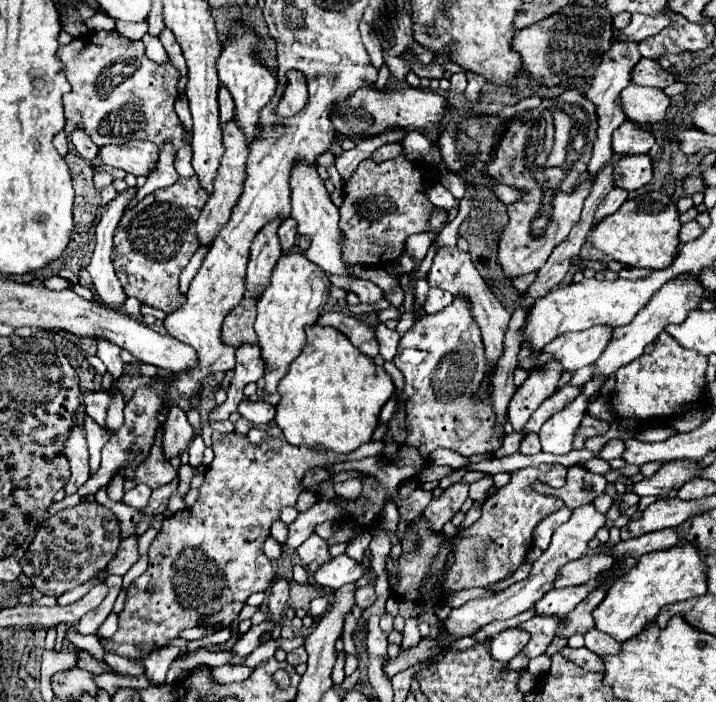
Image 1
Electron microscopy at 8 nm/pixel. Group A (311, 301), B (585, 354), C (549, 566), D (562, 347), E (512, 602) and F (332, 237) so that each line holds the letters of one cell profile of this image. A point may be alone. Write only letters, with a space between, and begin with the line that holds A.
A
B D
C E
F

